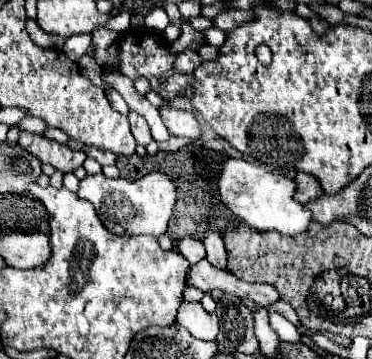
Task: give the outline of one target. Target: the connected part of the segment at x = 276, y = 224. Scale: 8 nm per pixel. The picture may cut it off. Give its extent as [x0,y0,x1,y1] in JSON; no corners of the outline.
[217,158,311,236]

